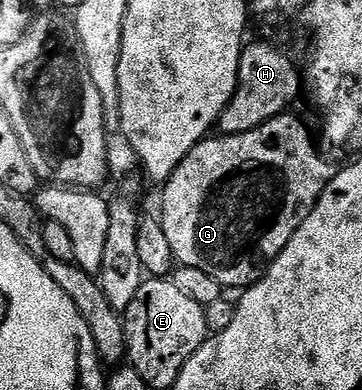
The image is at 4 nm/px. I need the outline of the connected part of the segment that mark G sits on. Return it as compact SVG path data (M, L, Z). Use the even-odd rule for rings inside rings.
M285 111L279 113L274 119L262 123L262 127L254 127L252 131L209 135L204 140L199 141L190 151L190 155L186 155L186 159L182 159L182 163L170 175L170 179L163 182L164 198L160 201L158 220L164 229L166 239L170 239L172 256L181 266L189 265L198 271L206 271L206 275L218 279L221 287L233 285L236 291L240 291L249 285L255 285L257 281L263 278L268 266L272 264L272 260L283 251L286 243L290 243L294 231L298 231L298 227L302 227L302 223L308 218L313 207L316 206L316 200L322 195L322 191L327 185L331 183L333 176L334 169L331 169L324 162L324 157L320 154L319 147L312 142L312 135L307 127L292 114L292 111Z

